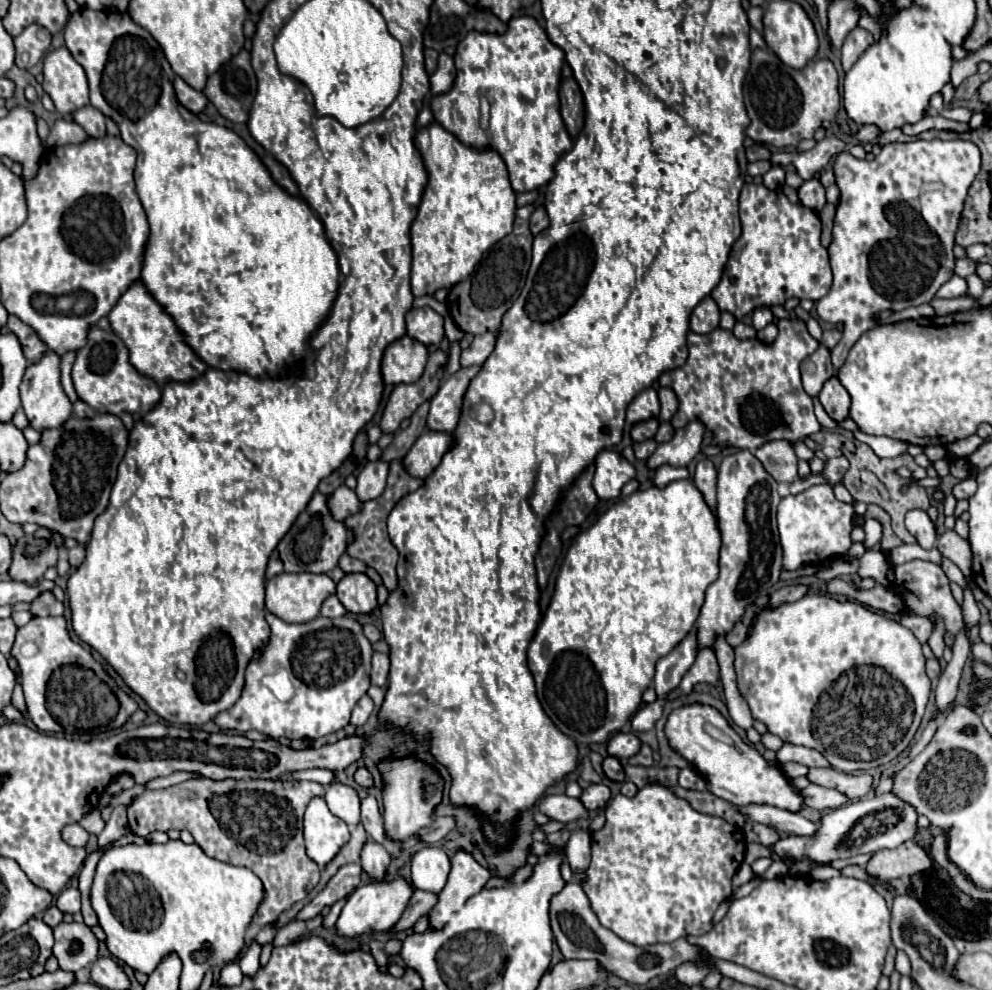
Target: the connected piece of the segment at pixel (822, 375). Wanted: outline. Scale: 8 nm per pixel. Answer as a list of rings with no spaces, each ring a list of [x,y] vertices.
[[[819,347],[811,357],[803,359],[801,365],[801,379],[803,379],[803,389],[809,397],[815,397],[823,383],[835,375],[835,369],[831,365],[831,357],[827,347]]]

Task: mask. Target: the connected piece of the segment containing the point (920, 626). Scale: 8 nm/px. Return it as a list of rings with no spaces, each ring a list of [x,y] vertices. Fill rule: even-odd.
[[[911,613],[901,617],[901,625],[909,627],[921,643],[925,643],[931,637],[931,631],[933,631],[933,623],[927,617],[917,617],[917,615],[911,615]]]

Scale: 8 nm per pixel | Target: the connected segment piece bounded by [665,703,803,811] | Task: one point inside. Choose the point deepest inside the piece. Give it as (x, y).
(734, 771)

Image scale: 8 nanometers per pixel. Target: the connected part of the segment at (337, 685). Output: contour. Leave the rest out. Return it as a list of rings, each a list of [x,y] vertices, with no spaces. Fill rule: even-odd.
[[[267,613],[265,619],[271,627],[271,641],[255,657],[255,661],[251,661],[245,673],[245,689],[241,699],[231,709],[219,713],[213,719],[215,725],[221,729],[233,729],[237,733],[257,729],[271,739],[317,739],[343,729],[349,723],[355,703],[369,689],[373,647],[363,635],[361,625],[349,615],[337,619],[319,615],[307,623],[285,623],[273,613]],[[271,661],[291,665],[291,673],[295,673],[295,679],[299,679],[299,683],[295,683],[299,685],[299,693],[293,695],[295,689],[287,669],[279,667],[275,673],[263,677],[263,669],[267,669]],[[259,677],[263,677],[261,683],[269,687],[279,701],[287,701],[287,705],[279,705],[279,701],[275,701],[275,697],[271,697],[271,693],[259,685]]]

